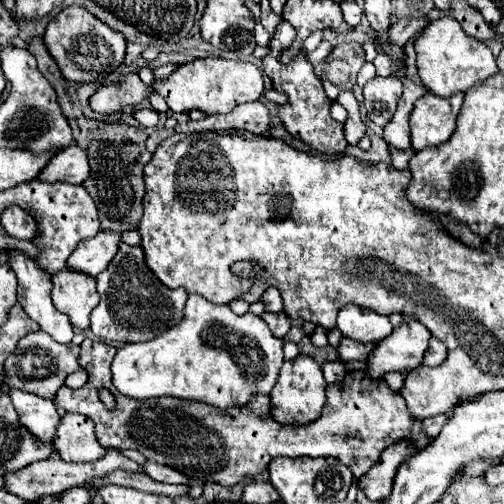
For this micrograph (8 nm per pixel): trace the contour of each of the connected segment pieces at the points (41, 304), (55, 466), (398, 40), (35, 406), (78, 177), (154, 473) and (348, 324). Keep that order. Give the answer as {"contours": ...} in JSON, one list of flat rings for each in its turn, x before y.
{"contours":[[[18,250,12,252,10,268,12,268,12,270,16,272,16,276,18,276,18,302,22,304,24,312,26,312,36,324,40,324,42,330,46,330,48,334,52,334,52,338,54,338,56,342,68,344,68,342,72,340,72,336,74,336,74,328,72,328,70,320,68,320,68,316,62,314,62,312,58,312,58,310,54,308,54,304,52,304,52,280,34,264,32,258,28,258,26,254,22,254,22,252,18,252]],[[54,450,52,456,38,460,36,464,28,464,28,468,22,468,20,472,4,472,2,478,4,478,4,490,6,492,12,492,14,496,20,496,22,500,32,502,32,500,38,500,42,494,64,492,64,490,74,488,74,486,88,486,88,484,92,484,92,480,100,480,100,478,104,478,116,470,140,472,140,464,128,460,124,454,118,454,118,452,110,452,104,458,96,460,94,464,68,464,68,462,60,460,58,452]],[[422,18,422,20,400,20,400,22,396,22,396,24,390,26,386,42,402,48,402,46,404,46,408,40,412,40,414,34,416,34,420,28,424,28,424,26,426,26,426,24,424,24,424,18]],[[10,392,10,398,20,416,20,424,24,424,24,428,28,428,28,432,32,432,36,440,52,444,56,424,60,422,52,400,32,396,30,392]],[[72,144,72,148,60,150,40,172,36,180,40,182,68,182,68,184,82,184,90,172,86,150]],[[146,462,142,466,142,470,154,478,156,482,166,482,166,484,190,484,190,478,184,476,182,472,170,468,170,466,162,466,162,464,156,464,156,462]],[[346,304,338,312,336,326,342,336,352,338,356,342,376,342,392,332,388,316,376,314,370,308,360,308,356,304]]]}

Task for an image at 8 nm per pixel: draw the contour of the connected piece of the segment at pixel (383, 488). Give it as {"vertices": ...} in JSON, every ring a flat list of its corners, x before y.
{"vertices":[[400,440,392,444,392,448,386,448,380,460,358,480,358,486,370,500,386,500,392,492,392,482,398,472,398,466,416,452,418,450,412,444,412,440]]}

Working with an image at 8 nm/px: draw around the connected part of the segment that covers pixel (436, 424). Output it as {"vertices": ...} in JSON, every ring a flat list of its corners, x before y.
{"vertices":[[438,414,438,416,432,416,432,418,424,420,424,422,422,422,424,434,426,434,430,440,436,438,436,436,440,434,440,430,442,430,442,426,444,426,446,420,448,420,448,416,444,416,444,414]]}

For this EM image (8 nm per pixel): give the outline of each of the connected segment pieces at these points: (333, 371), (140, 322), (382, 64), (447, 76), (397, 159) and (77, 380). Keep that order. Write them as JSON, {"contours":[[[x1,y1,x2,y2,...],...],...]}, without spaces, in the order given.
{"contours":[[[324,360,322,364,322,372,328,384,338,384,340,380,344,380,348,376,348,366,340,360]],[[120,242,112,264,108,264,108,268,100,272,100,276,96,276,96,282,100,292,100,304,92,310,90,330,100,340,144,342,174,328,182,320,188,292,182,288,170,290,160,284,160,280,146,266,144,252,140,246]],[[380,54,380,56,376,56,376,60,374,60,374,66,376,66,376,72,378,72,378,76,392,76,392,72,394,72,394,68,396,68,394,60,392,60,392,58,388,58,386,54]],[[444,16,430,22,424,34,416,38,414,48,418,54,416,58,418,76,422,78,424,86,440,98,448,98,456,92,466,94,470,88,474,88,476,84,482,84,484,80,496,76,498,72,492,50,484,42,464,34,458,20,454,20,452,16]],[[390,148,390,154,392,154,392,166,396,166,396,170,404,170,408,166,408,160,410,156,414,154,414,150,406,150,406,152,400,152,400,150,394,150]],[[79,370,78,372,74,372,69,374,66,377,65,385,72,388,78,389,82,387,88,381,88,374,85,370]]]}

